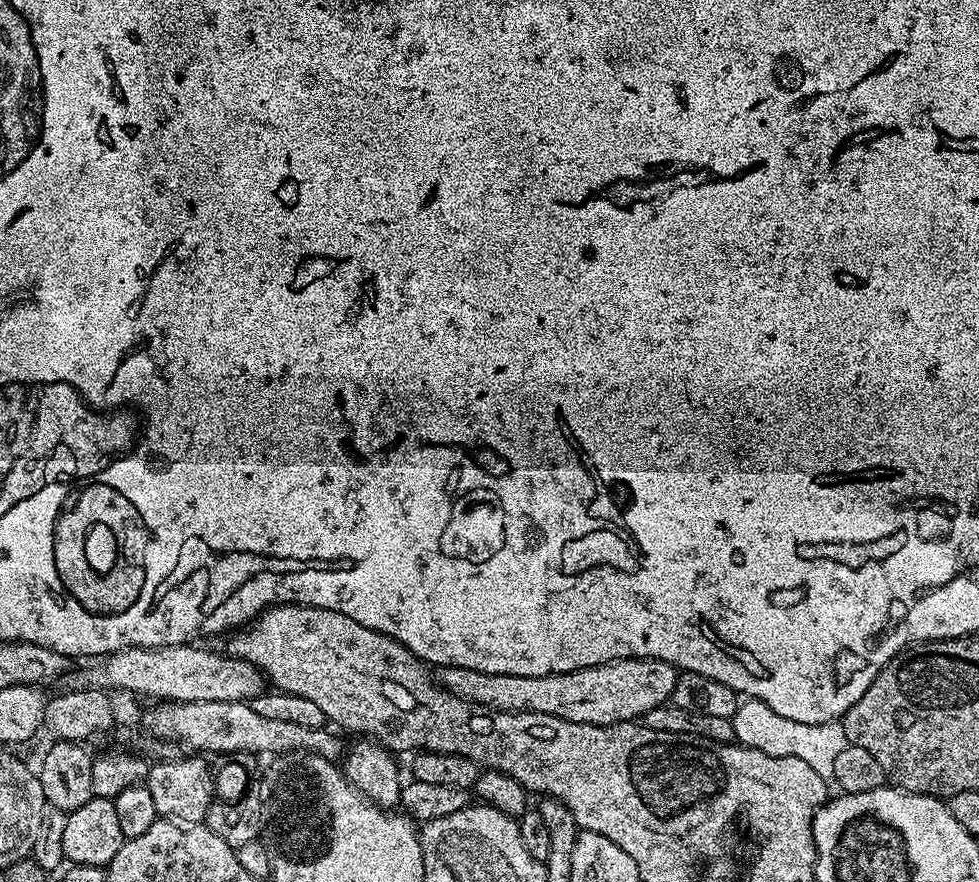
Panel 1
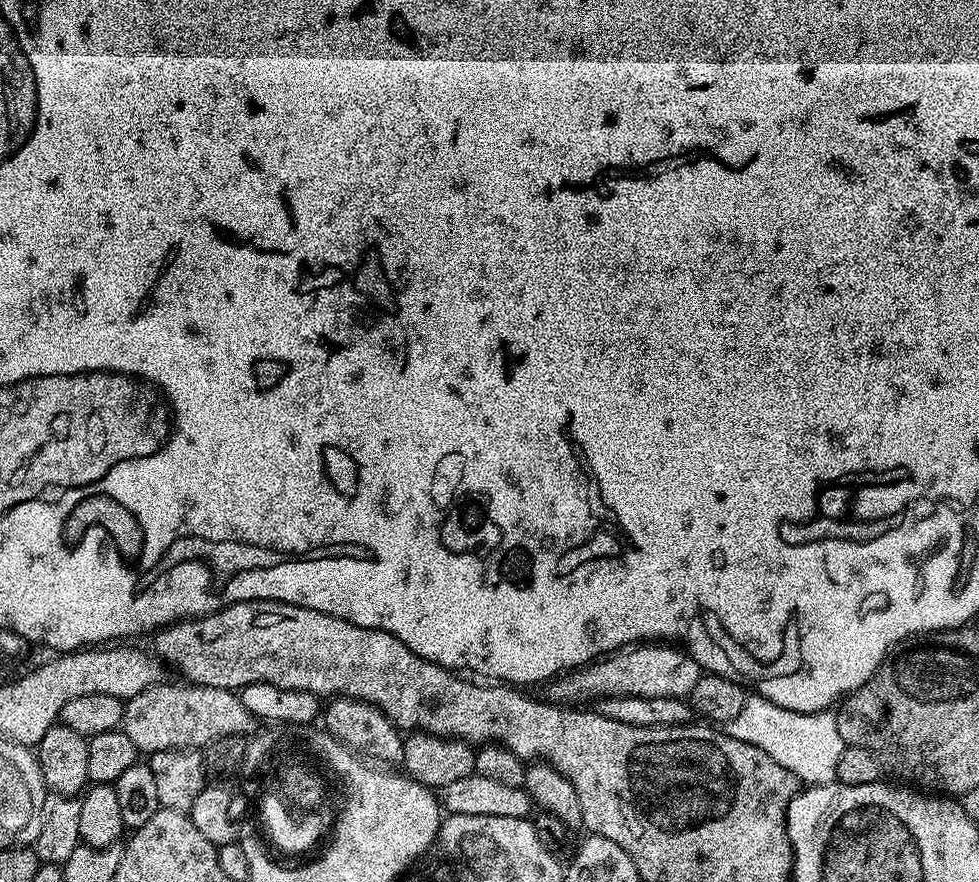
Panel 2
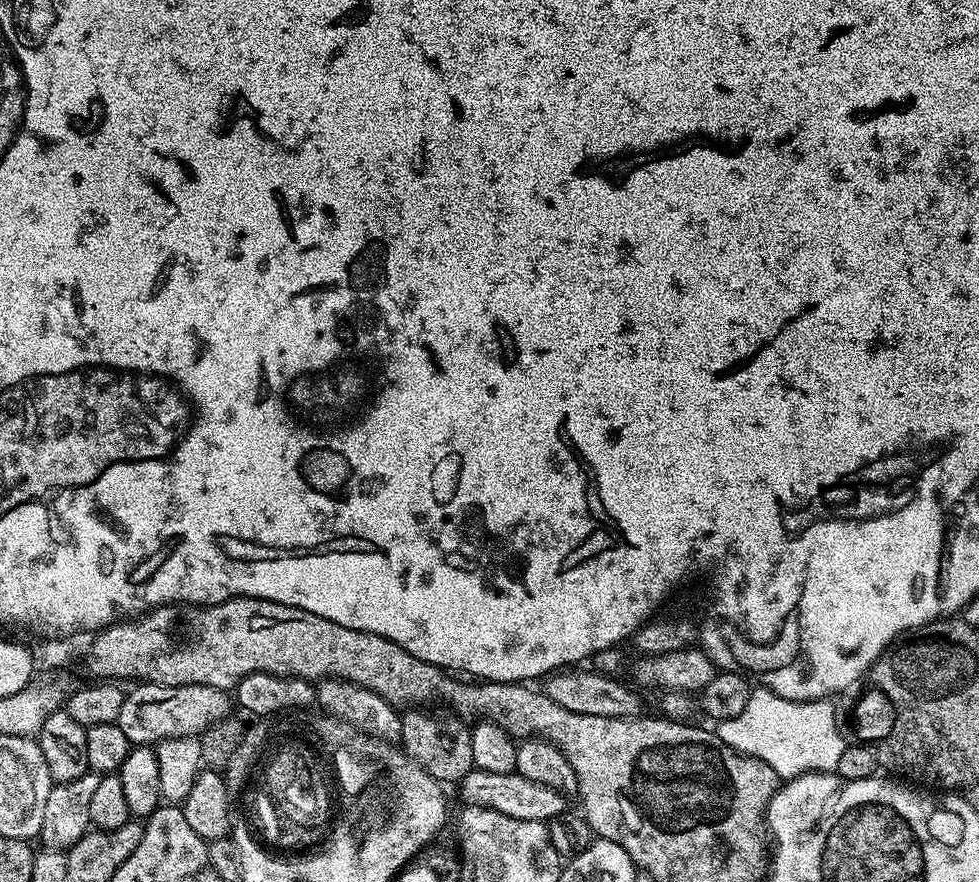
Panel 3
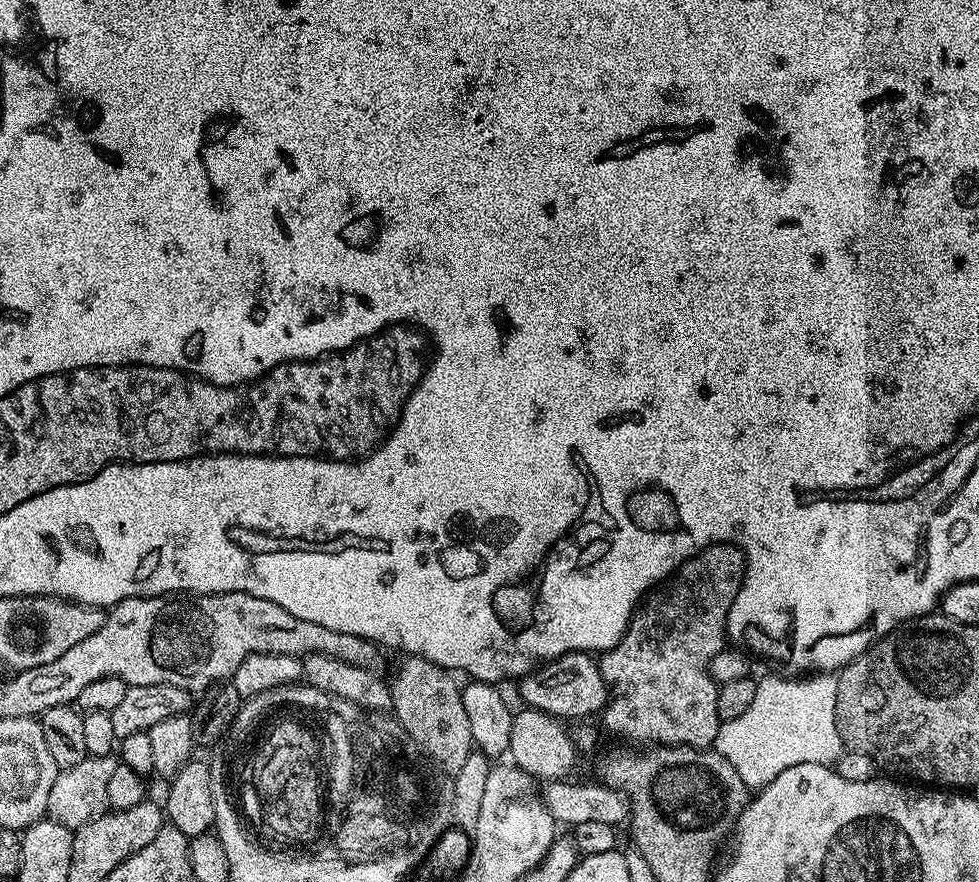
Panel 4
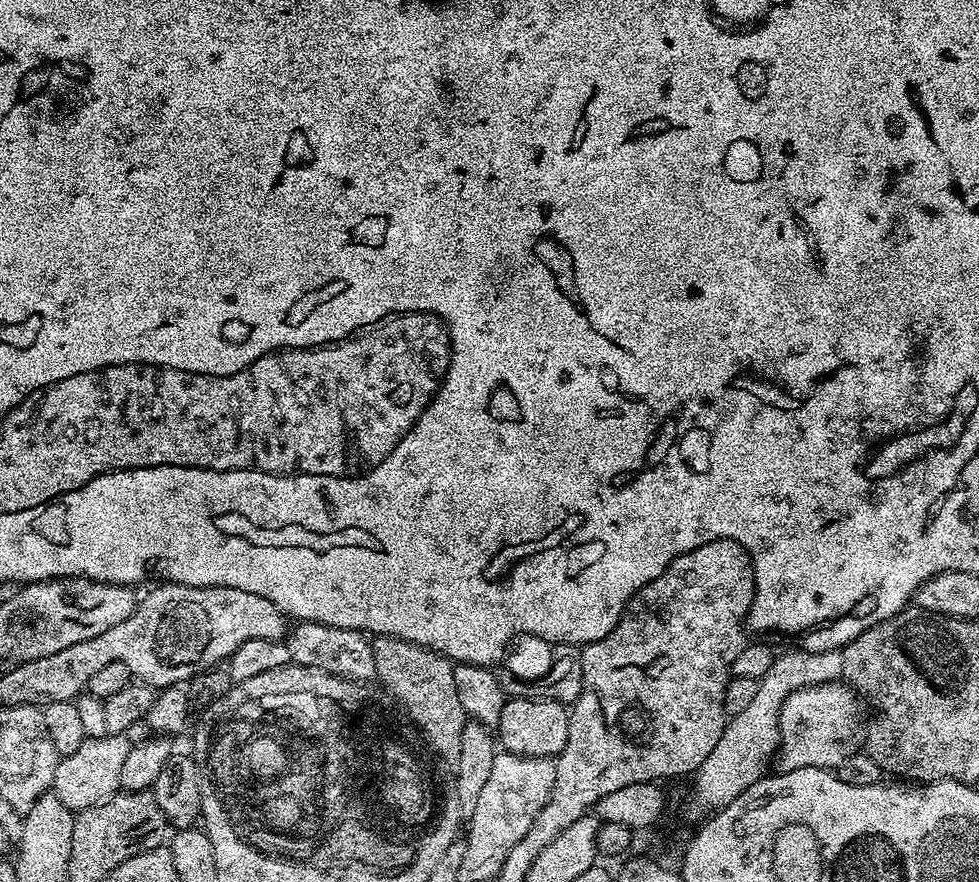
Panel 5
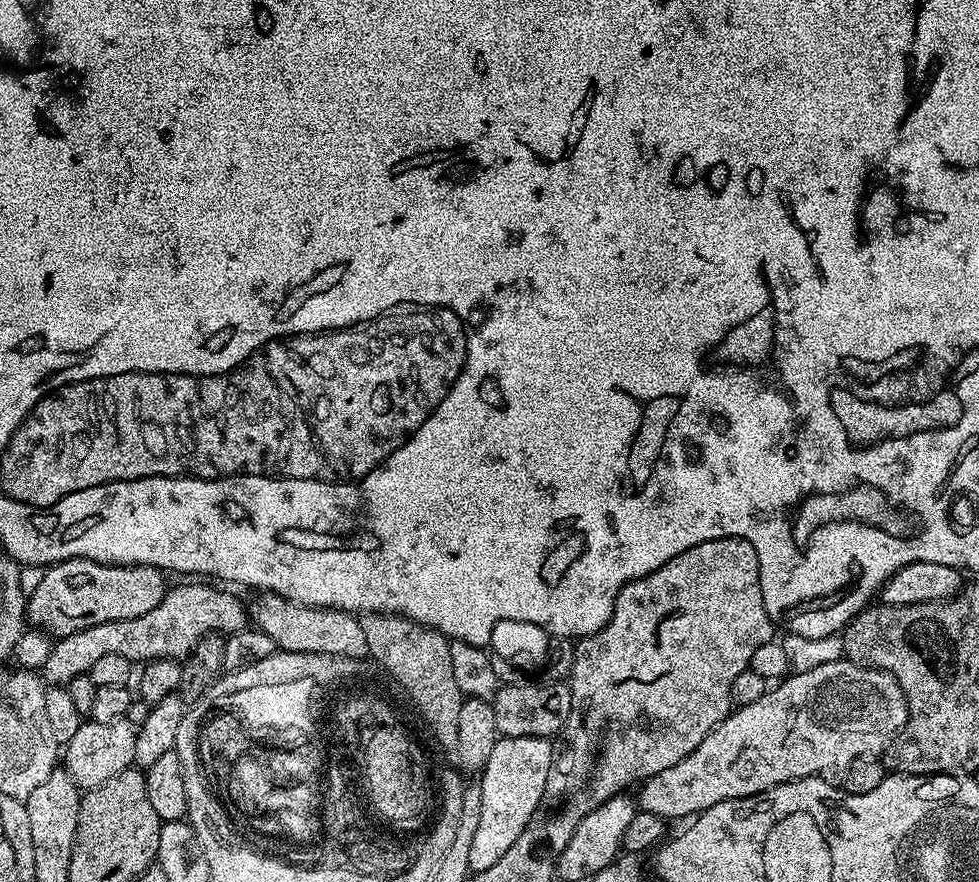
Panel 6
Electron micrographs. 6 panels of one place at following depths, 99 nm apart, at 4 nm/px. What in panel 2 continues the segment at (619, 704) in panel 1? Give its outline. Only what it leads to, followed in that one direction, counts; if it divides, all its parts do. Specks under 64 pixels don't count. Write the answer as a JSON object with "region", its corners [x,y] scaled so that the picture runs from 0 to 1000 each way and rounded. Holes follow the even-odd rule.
{"region":[[[655,728],[649,732],[638,732],[596,757],[581,760],[559,772],[559,793],[573,800],[592,800],[596,794],[608,796],[619,789],[647,789],[648,791],[693,791],[698,794],[706,790],[709,778],[717,764],[717,759],[709,746],[695,732],[683,732],[678,728]]]}

